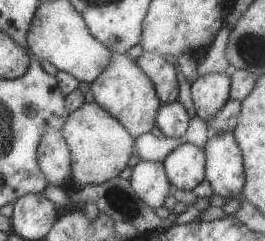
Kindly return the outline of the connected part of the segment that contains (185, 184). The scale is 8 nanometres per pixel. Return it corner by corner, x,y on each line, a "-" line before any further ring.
191,142
174,146
162,163
173,189
193,190
206,177
204,150

